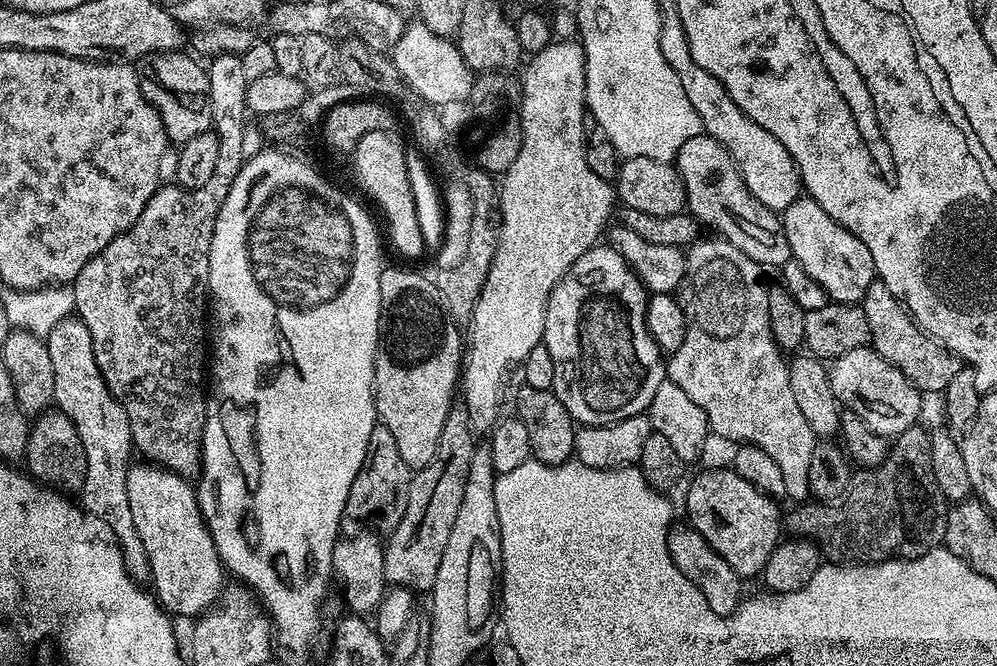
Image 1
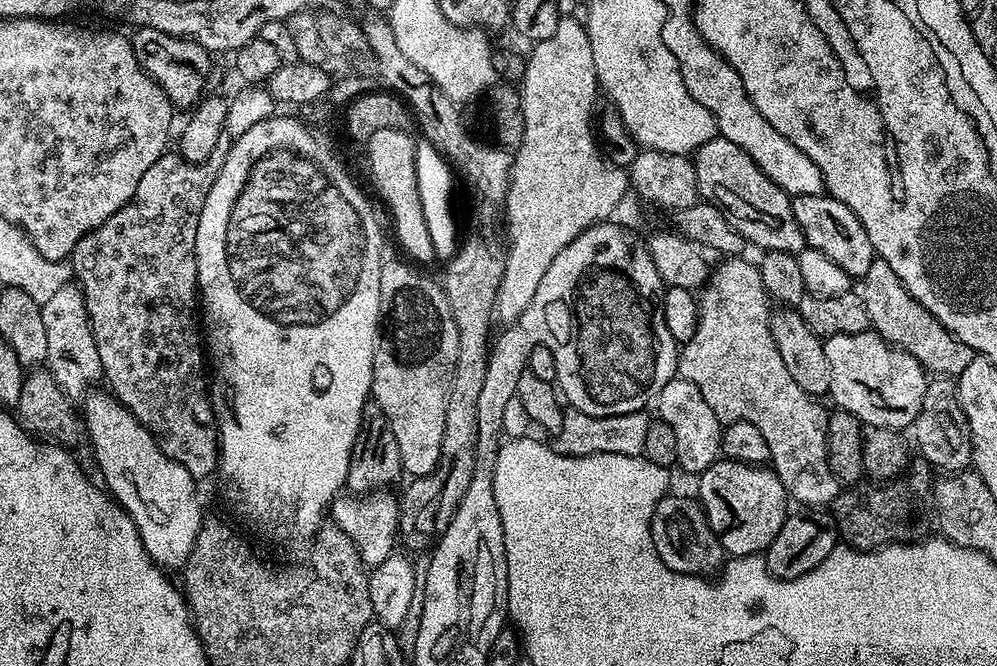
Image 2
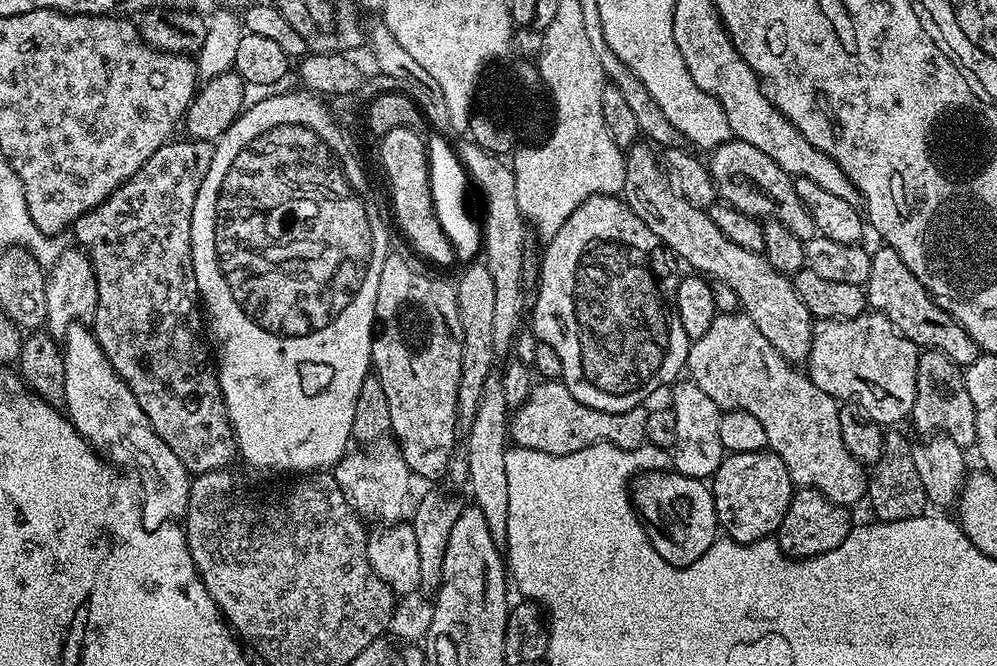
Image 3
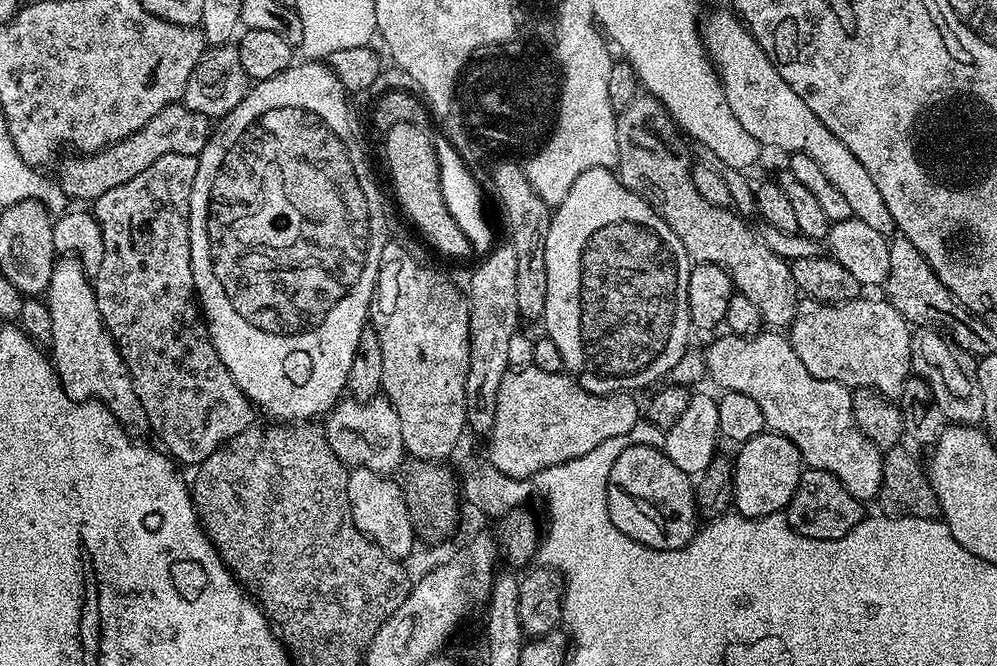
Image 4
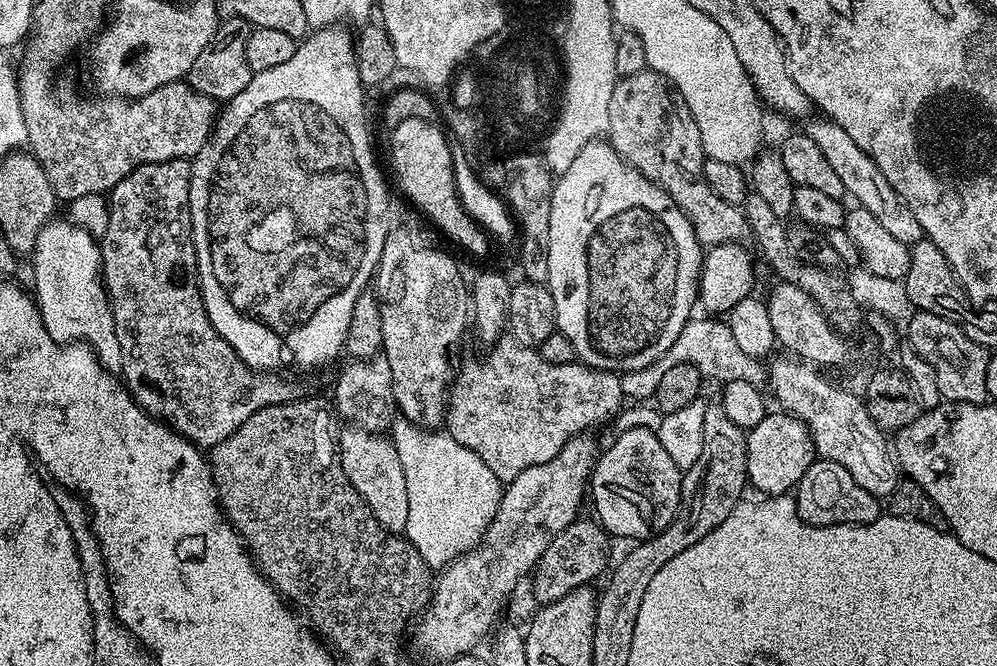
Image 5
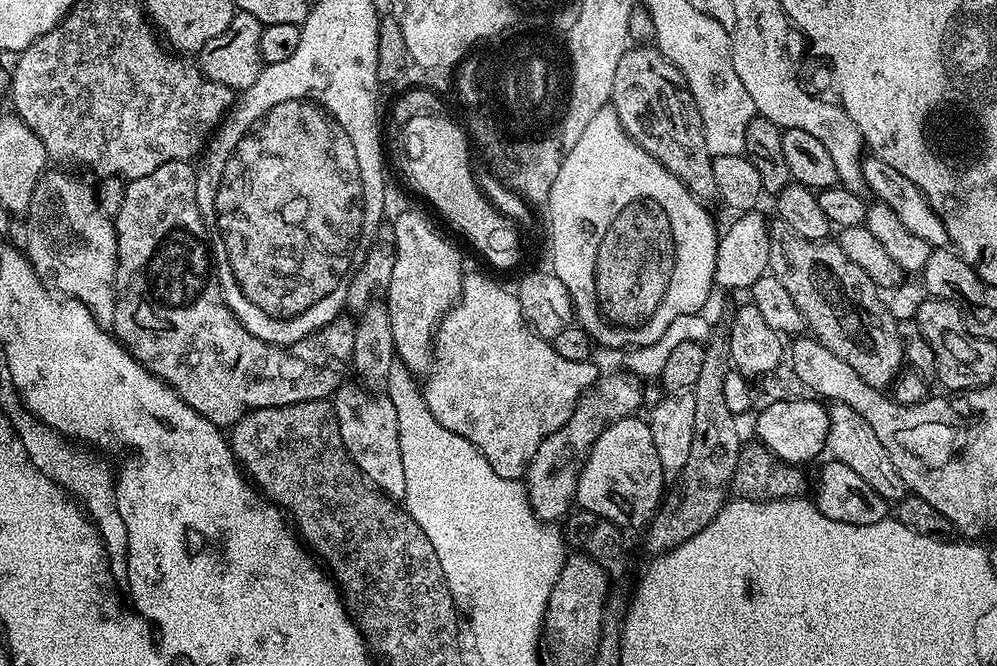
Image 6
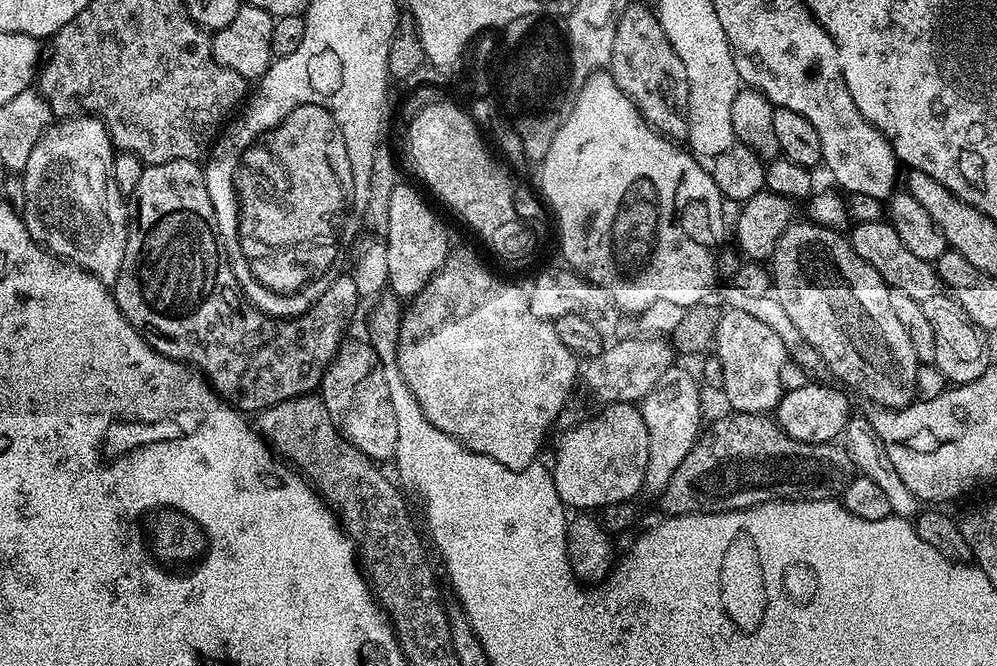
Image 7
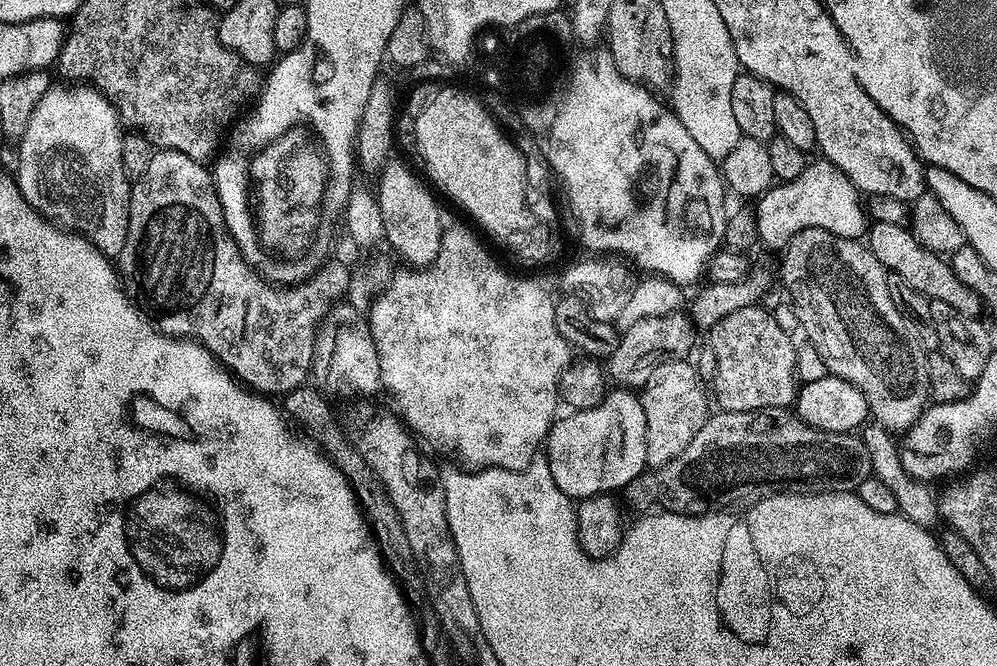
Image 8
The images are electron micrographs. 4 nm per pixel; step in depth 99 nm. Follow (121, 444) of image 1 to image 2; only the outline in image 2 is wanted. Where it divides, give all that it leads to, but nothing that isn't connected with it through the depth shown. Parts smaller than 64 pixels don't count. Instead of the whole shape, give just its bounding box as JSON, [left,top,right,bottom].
[40,282,103,398]

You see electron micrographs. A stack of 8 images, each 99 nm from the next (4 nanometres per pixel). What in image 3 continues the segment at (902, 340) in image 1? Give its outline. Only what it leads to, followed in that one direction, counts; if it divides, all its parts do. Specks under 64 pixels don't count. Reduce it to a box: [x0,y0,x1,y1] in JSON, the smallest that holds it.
[866,246,981,365]

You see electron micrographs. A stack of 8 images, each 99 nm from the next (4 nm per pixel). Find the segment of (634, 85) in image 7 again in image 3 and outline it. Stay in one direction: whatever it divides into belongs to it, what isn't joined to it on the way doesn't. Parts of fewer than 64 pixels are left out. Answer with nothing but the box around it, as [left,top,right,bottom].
[622,142,814,366]

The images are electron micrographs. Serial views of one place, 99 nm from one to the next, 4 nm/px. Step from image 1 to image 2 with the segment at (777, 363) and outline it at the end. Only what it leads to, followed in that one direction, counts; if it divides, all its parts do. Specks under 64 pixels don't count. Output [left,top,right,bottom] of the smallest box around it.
[678,258,842,506]

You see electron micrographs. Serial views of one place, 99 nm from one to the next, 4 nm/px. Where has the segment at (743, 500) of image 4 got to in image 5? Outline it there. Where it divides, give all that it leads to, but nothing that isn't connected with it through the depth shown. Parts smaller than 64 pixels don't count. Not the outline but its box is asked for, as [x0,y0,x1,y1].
[746,410,817,497]

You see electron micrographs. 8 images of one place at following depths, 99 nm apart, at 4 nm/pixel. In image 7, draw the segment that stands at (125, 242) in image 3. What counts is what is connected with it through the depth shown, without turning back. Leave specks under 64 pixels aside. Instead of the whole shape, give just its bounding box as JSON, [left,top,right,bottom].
[114,160,360,414]

